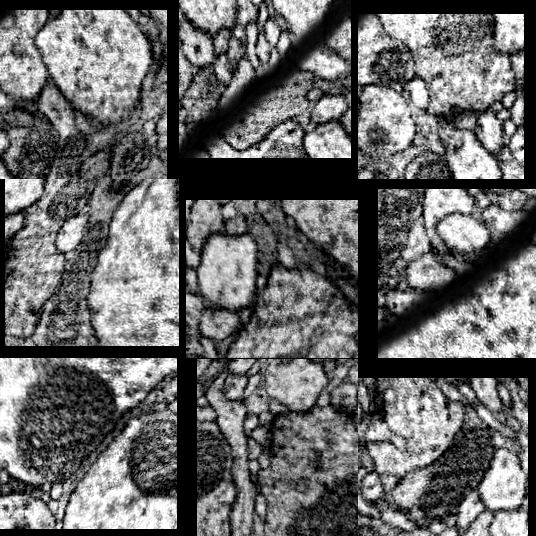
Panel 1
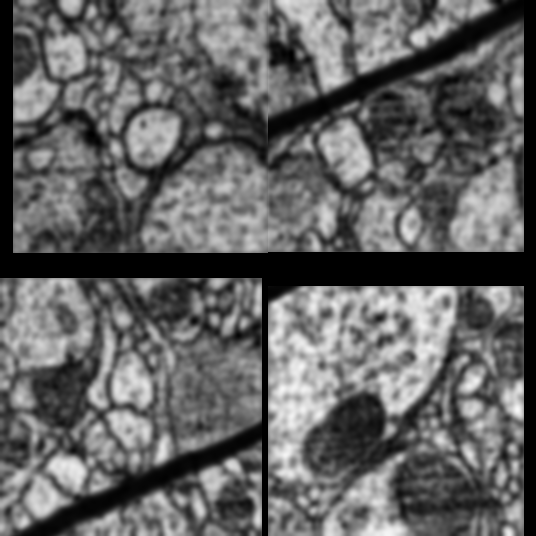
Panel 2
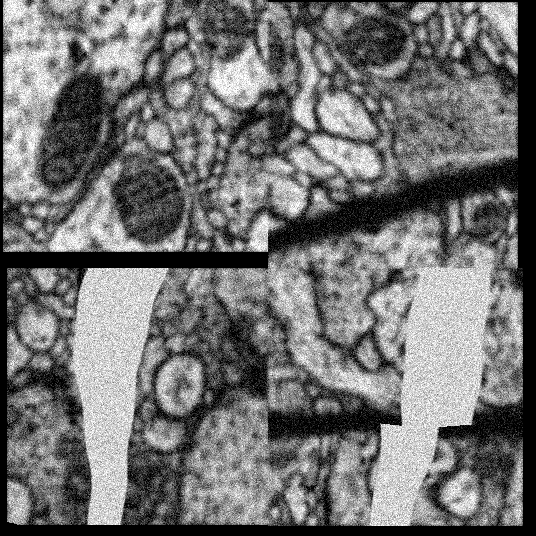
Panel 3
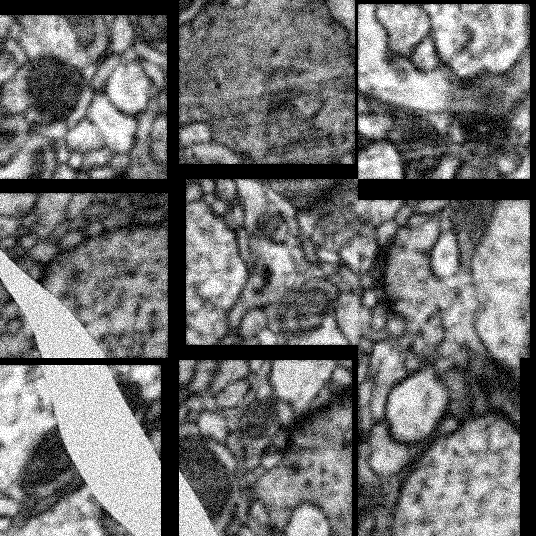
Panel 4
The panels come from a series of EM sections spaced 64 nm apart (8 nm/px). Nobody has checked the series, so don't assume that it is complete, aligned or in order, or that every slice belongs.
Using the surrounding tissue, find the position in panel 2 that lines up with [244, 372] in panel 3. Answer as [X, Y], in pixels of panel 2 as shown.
[228, 126]

